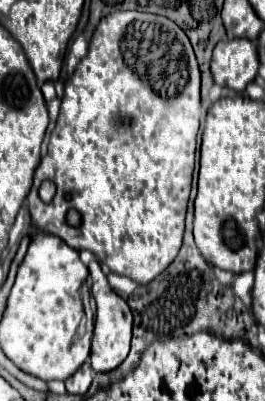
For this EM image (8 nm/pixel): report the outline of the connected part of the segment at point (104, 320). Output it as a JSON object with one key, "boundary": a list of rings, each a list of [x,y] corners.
{"boundary":[[[90,261],[88,265],[90,277],[92,277],[92,295],[96,299],[96,327],[94,327],[94,337],[92,337],[92,349],[90,349],[90,363],[96,373],[108,373],[114,371],[130,351],[130,337],[132,337],[132,313],[128,303],[112,291],[108,285],[106,275],[100,269],[98,261]]]}

